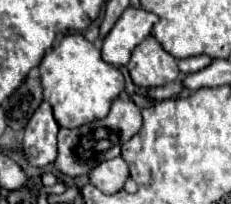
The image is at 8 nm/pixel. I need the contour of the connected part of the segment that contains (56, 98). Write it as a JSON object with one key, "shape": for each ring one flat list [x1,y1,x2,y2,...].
{"shape":[[82,34,66,36,58,48,46,52,40,62,40,80,44,100,52,106,56,122,62,128,78,128,108,114,112,102,124,90,124,76,120,70,102,60,96,44,88,42]]}

